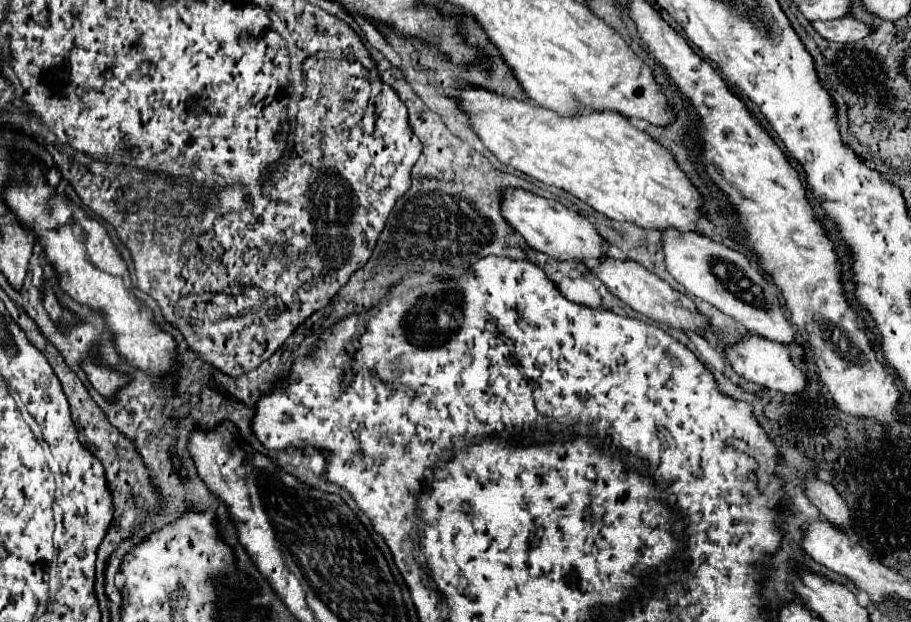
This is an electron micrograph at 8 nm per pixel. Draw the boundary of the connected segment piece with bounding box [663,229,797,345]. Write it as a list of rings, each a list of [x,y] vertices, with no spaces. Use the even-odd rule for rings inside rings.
[[[667,229],[663,233],[663,251],[665,251],[665,263],[667,271],[687,289],[687,293],[709,301],[713,307],[717,307],[721,313],[733,317],[741,325],[749,329],[749,333],[765,337],[769,341],[781,343],[781,345],[791,345],[795,343],[795,329],[785,313],[785,309],[779,303],[777,287],[769,281],[765,281],[763,273],[757,271],[749,259],[721,243],[711,241],[705,235],[691,233],[691,235],[681,235],[679,231]],[[715,263],[727,263],[735,271],[727,271],[727,279],[717,277],[713,265]]]

